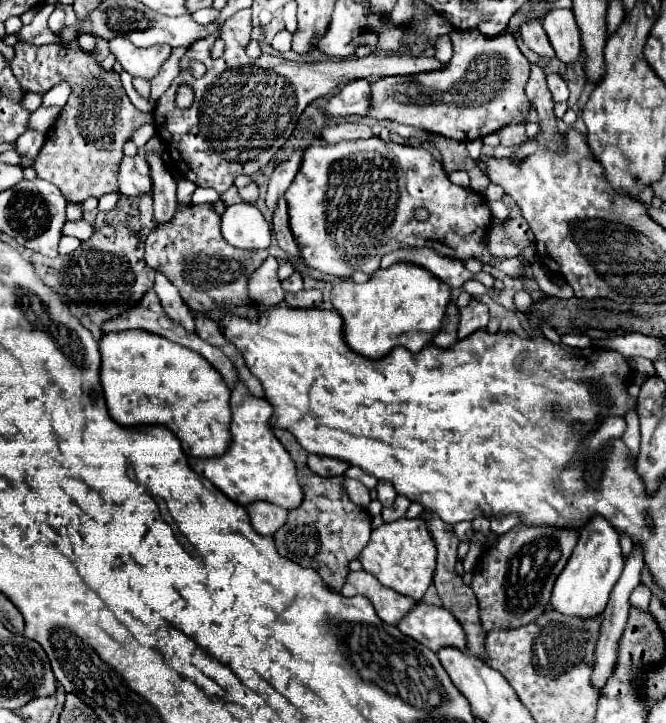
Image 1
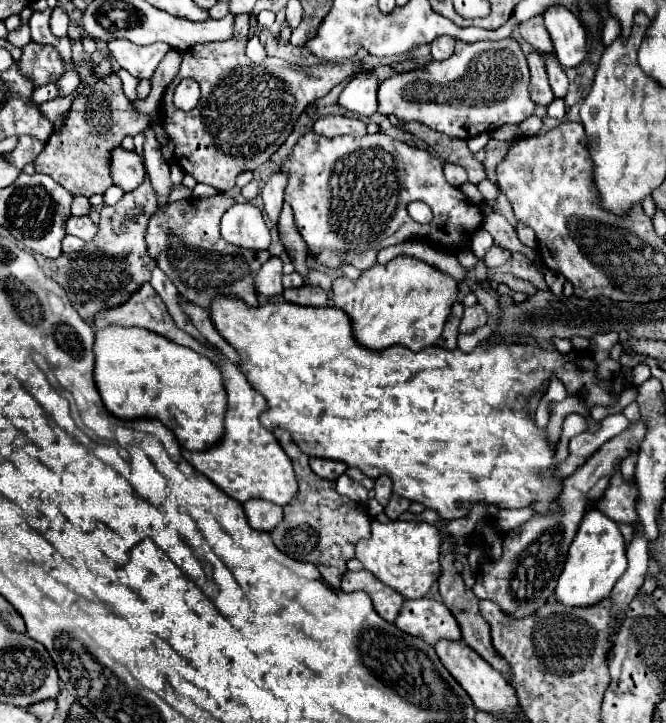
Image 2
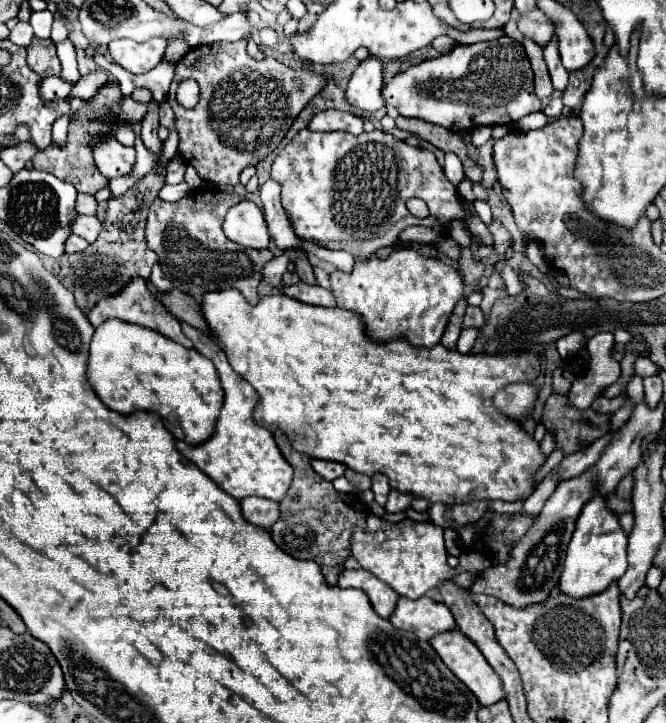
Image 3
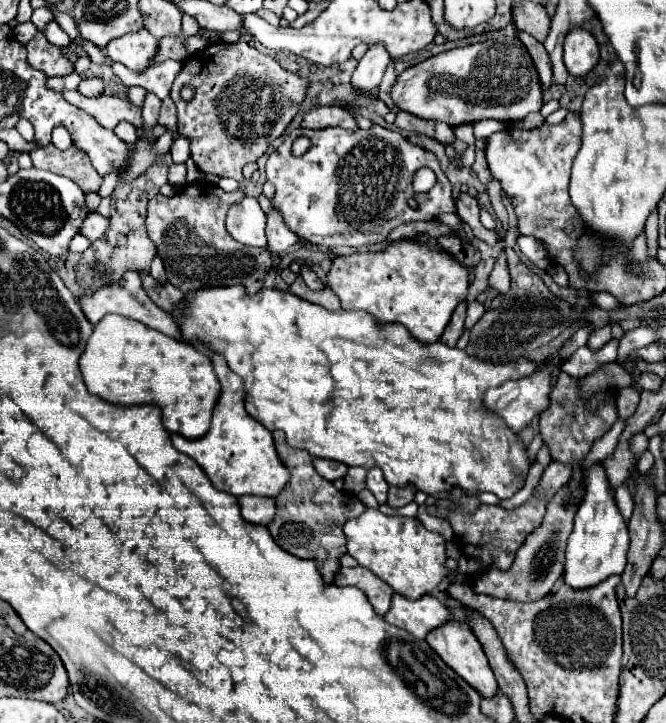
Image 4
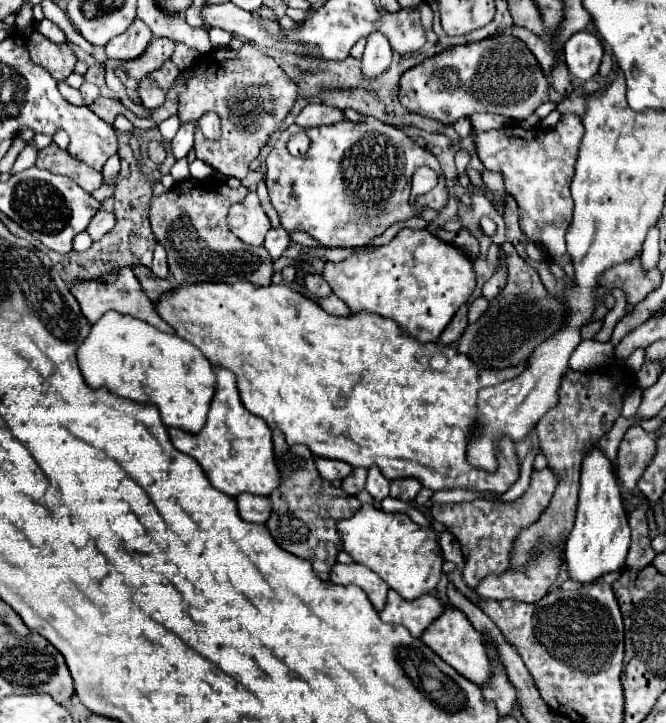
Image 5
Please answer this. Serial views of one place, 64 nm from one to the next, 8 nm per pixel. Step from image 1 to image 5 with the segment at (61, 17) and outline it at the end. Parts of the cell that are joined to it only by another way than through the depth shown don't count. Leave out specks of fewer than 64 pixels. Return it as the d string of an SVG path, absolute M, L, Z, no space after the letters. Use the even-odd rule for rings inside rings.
M42 20L42 22L38 22L36 24L36 30L38 32L42 32L44 36L48 36L52 42L56 42L56 44L62 44L62 42L66 42L66 36L64 36L64 32L54 24L54 22L50 22L50 20Z

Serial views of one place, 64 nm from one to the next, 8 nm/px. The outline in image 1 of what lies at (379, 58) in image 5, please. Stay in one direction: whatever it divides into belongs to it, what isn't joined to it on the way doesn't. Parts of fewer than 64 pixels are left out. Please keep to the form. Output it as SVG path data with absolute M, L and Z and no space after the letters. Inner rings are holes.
M352 80L342 88L336 96L326 106L326 112L330 116L346 116L346 114L358 114L366 116L368 114L368 104L370 104L370 80Z

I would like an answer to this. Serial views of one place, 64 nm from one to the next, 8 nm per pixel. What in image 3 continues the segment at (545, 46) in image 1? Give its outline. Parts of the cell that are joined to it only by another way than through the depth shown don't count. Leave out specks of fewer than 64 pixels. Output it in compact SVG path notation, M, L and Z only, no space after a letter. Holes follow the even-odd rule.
M540 8L522 12L520 20L518 20L518 30L524 36L532 38L540 46L546 46L548 40L552 38L552 34L554 34L552 22L548 20L548 16L544 16L544 12L540 12Z

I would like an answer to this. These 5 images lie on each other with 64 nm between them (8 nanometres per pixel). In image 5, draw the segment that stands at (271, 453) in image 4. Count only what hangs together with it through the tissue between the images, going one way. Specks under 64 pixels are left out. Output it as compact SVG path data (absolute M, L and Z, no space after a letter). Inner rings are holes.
M216 370L216 392L204 428L196 434L184 432L180 428L168 428L168 432L172 444L180 452L192 456L204 468L212 486L228 496L238 496L242 492L268 496L278 486L278 470L272 452L272 432L264 418L250 414L242 406L236 380L230 370Z

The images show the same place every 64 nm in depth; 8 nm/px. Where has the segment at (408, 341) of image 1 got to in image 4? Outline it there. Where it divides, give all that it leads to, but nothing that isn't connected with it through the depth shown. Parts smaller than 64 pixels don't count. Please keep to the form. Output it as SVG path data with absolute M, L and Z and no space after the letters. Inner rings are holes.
M400 238L380 252L356 252L332 262L326 286L340 298L344 310L366 310L380 322L400 322L408 332L424 342L436 342L454 308L466 300L470 276L450 252L432 248L418 238Z

